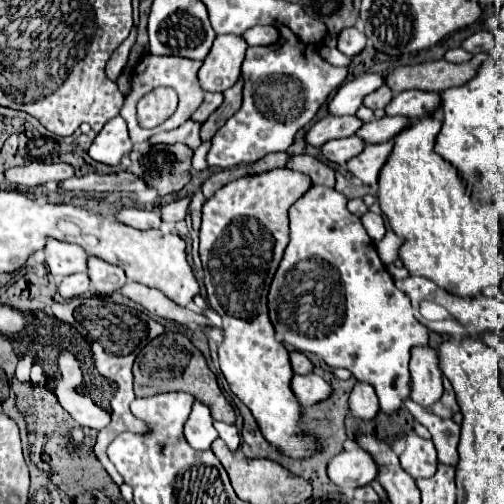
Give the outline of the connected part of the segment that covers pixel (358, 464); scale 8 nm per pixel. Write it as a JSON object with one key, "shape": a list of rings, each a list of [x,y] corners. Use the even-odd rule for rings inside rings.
{"shape":[[[353,448],[333,456],[327,464],[327,474],[339,488],[355,490],[369,484],[377,476],[377,464],[365,450]]]}

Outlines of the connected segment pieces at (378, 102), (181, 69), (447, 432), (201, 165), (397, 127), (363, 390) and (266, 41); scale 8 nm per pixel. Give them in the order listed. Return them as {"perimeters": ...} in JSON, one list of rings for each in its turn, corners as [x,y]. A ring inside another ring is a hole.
{"perimeters":[[[[381,86],[381,88],[377,88],[375,92],[371,92],[369,96],[365,96],[363,106],[371,108],[371,110],[375,110],[375,108],[385,108],[391,98],[393,98],[393,92],[391,92],[387,86]]],[[[143,54],[135,66],[135,74],[132,76],[131,90],[129,94],[125,96],[125,104],[121,108],[121,116],[125,118],[127,126],[129,126],[129,136],[131,136],[131,142],[133,144],[141,144],[145,140],[149,140],[153,134],[161,132],[161,130],[173,130],[177,126],[181,126],[183,122],[187,122],[191,118],[191,114],[201,106],[203,102],[203,88],[199,84],[199,78],[197,78],[197,72],[201,68],[201,60],[191,60],[191,58],[179,58],[179,56],[155,56],[155,54]],[[157,86],[169,86],[173,88],[177,94],[179,94],[179,106],[175,110],[175,114],[161,126],[153,128],[153,130],[143,130],[139,124],[137,124],[137,116],[135,116],[135,104],[139,102],[139,98],[143,96],[143,92],[151,90],[151,88],[157,88]]],[[[405,398],[405,408],[423,424],[433,436],[435,448],[439,452],[439,462],[441,464],[451,464],[455,466],[459,456],[457,456],[457,442],[459,442],[459,426],[453,420],[443,420],[425,408],[419,408],[419,404],[413,404],[413,398]]],[[[211,140],[203,142],[203,144],[195,150],[195,154],[193,154],[193,172],[201,172],[201,170],[207,168],[207,152],[209,152],[209,144],[211,144]]],[[[385,116],[381,120],[363,124],[357,136],[365,144],[381,144],[381,142],[389,142],[397,132],[401,132],[401,128],[407,128],[407,126],[409,126],[409,118],[405,116]]],[[[357,382],[349,398],[349,408],[353,416],[361,420],[373,420],[379,410],[379,400],[377,400],[377,394],[373,392],[373,386],[369,386],[367,382],[365,384]]],[[[253,26],[243,34],[243,38],[249,46],[269,46],[279,40],[279,32],[275,26]]]]}

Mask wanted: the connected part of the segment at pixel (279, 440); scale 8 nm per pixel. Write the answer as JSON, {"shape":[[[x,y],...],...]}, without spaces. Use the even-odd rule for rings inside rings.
{"shape":[[[289,168],[243,176],[217,190],[205,202],[199,230],[207,300],[223,318],[223,340],[219,344],[221,372],[231,392],[253,412],[265,440],[291,458],[315,454],[317,444],[313,438],[299,436],[297,432],[301,408],[289,388],[293,370],[285,344],[275,338],[267,294],[289,244],[289,208],[309,186],[309,176]]]}

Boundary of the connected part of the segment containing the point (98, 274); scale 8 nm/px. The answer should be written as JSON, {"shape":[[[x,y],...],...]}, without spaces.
{"shape":[[[89,256],[87,266],[89,266],[91,284],[95,286],[95,290],[99,288],[99,292],[105,292],[105,294],[117,292],[127,282],[127,276],[125,276],[125,272],[119,266],[109,264],[109,262],[101,260],[101,258]]]}

